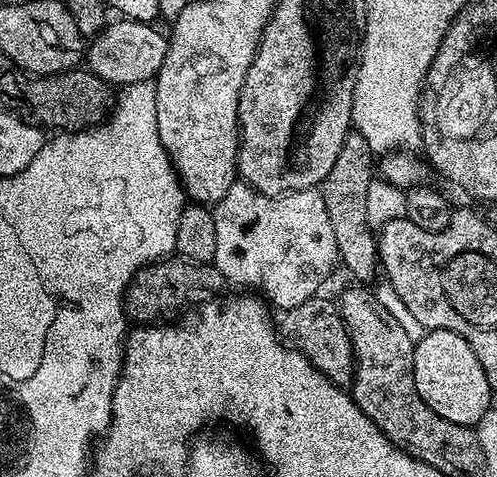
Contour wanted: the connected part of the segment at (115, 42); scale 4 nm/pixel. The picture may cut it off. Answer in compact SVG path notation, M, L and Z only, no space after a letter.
M112 19L86 45L86 67L94 76L112 86L154 81L161 70L161 62L165 62L168 42L168 37L164 33L162 36L155 27L154 23L143 24L139 20Z

